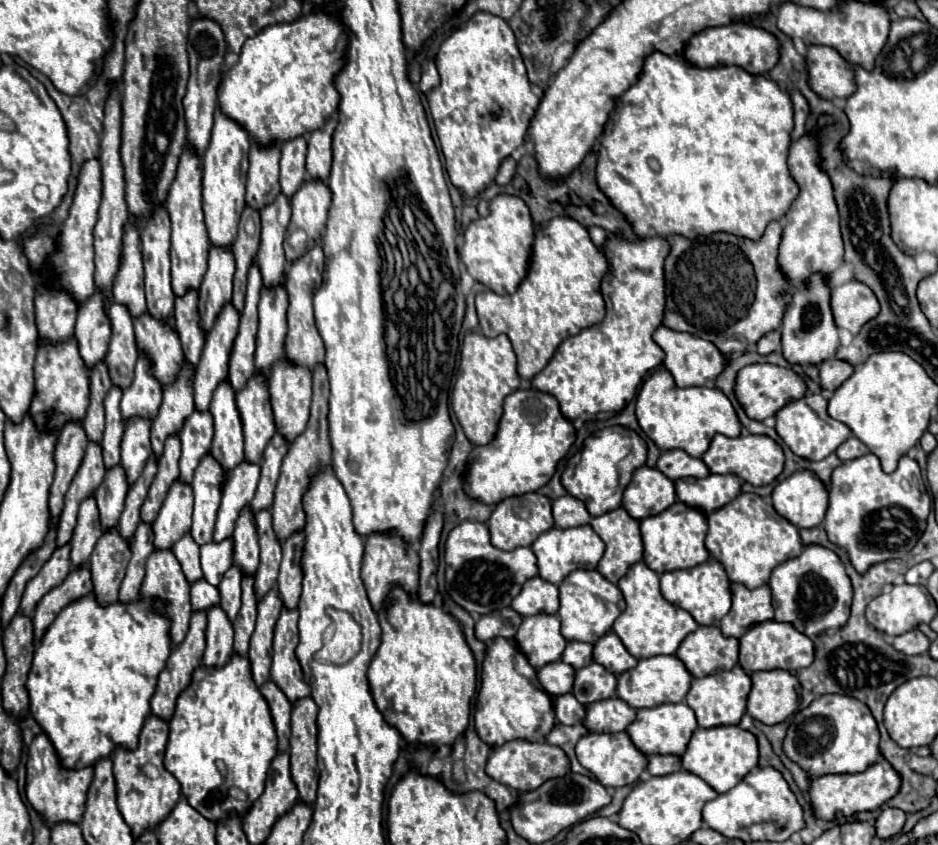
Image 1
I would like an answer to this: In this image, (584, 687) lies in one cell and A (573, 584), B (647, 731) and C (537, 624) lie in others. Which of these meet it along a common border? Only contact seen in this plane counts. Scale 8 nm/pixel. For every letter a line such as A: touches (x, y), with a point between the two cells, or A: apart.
A: apart
B: apart
C: apart

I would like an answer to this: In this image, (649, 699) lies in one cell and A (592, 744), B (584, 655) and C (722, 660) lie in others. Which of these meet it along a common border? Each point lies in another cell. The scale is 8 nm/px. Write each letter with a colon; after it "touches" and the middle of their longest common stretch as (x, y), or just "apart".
A: apart
B: apart
C: touches (684, 665)

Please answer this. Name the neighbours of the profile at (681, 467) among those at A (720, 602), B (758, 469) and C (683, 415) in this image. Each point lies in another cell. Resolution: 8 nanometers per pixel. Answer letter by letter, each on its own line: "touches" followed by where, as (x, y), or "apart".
A: apart
B: touches (705, 465)
C: touches (683, 451)

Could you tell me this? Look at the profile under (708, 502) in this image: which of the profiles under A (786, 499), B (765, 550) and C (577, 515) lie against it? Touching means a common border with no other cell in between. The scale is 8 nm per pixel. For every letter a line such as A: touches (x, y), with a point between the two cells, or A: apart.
A: apart
B: touches (725, 504)
C: apart

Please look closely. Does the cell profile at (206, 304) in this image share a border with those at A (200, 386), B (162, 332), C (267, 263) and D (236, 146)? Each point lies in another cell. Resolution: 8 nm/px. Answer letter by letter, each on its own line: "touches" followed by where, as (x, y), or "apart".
A: touches (216, 315)
B: apart
C: apart
D: touches (220, 246)

